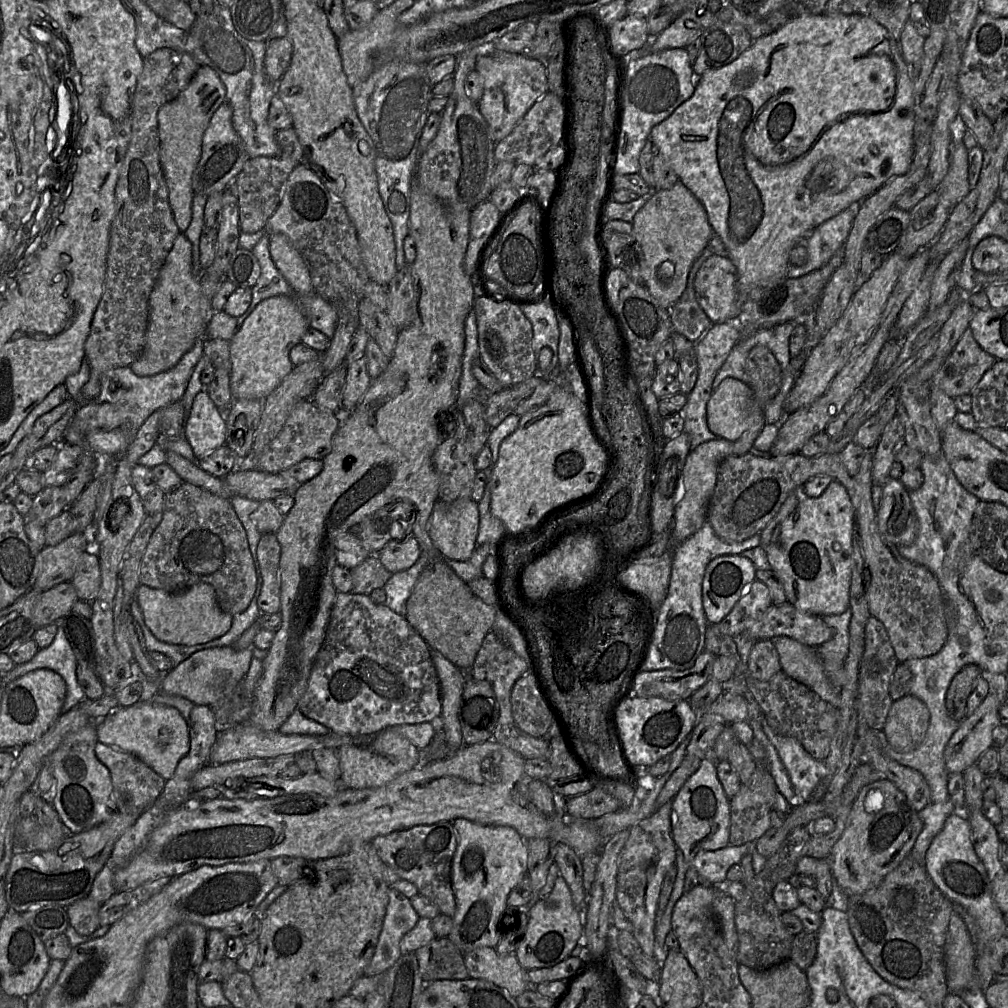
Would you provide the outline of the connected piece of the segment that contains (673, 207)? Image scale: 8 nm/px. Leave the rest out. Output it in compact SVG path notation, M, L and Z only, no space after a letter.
M680 181L667 190L652 191L644 207L632 222L634 236L644 255L643 283L651 296L663 307L670 309L681 297L688 283L694 261L708 246L714 231L702 203Z

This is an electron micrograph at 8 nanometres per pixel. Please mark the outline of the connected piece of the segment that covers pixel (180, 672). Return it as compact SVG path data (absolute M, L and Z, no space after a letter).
M231 646L203 649L180 662L164 677L162 690L169 695L183 697L196 705L214 706L230 695L246 675L253 650L237 650Z

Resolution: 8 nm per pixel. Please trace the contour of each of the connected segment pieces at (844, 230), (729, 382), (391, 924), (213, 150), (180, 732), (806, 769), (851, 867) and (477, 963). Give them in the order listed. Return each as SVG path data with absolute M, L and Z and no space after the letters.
M857 205L851 206L835 217L815 228L803 241L808 250L808 261L803 266L790 266L787 278L798 278L807 275L827 264L836 252L843 247L857 215Z
M734 378L725 379L714 390L707 406L707 418L710 430L721 439L735 442L746 432L761 431L766 425L764 411L757 402L752 388L745 382Z
M391 888L379 940L363 976L374 977L383 974L400 959L403 955L400 950L401 940L414 928L419 918L411 899L399 890Z
M225 100L210 119L202 138L201 157L192 175L194 194L209 197L211 194L224 192L250 158L242 139L233 127L232 115L233 109Z
M139 701L129 707L118 707L96 723L98 741L133 754L165 781L171 779L180 760L190 750L188 722L172 707Z
M766 719L762 721L762 727L777 750L799 801L808 801L826 774L823 760L813 758L797 739L775 733Z
M882 779L863 787L853 802L847 827L829 855L832 875L849 896L863 894L878 886L910 853L923 828L918 812L907 803L906 795L889 779Z
M480 947L463 955L470 978L488 981L516 998L534 988L516 956L499 955L495 948Z

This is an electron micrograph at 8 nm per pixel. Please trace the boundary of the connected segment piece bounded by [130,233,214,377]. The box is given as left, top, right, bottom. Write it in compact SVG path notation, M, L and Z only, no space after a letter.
M179 233L150 294L146 343L141 356L130 365L132 371L145 377L173 368L198 341L206 337L212 313L211 300L202 293L200 281L192 271L192 244L183 233Z

